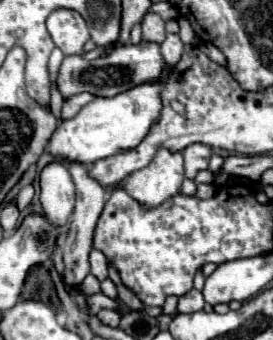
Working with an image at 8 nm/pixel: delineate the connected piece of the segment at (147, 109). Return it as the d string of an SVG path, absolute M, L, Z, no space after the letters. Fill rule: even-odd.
M168 33L160 49L166 61L166 73L162 73L158 81L150 85L136 85L134 89L128 89L126 93L118 93L114 97L96 97L94 101L84 105L76 117L62 121L62 125L54 131L48 143L50 153L56 157L66 157L70 161L92 165L94 161L138 147L146 137L146 133L150 133L154 121L158 121L160 117L162 111L160 93L164 85L164 75L170 75L174 71L174 65L180 61L180 55L184 51L184 43L176 33Z

